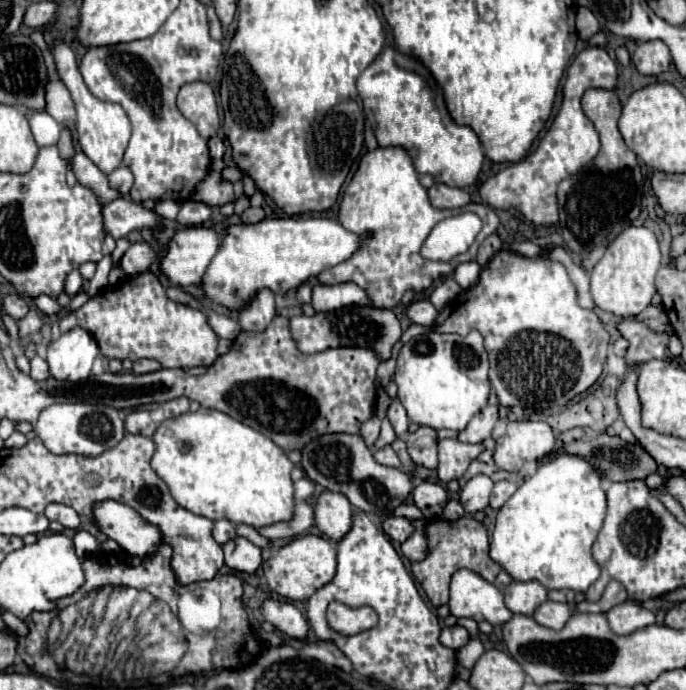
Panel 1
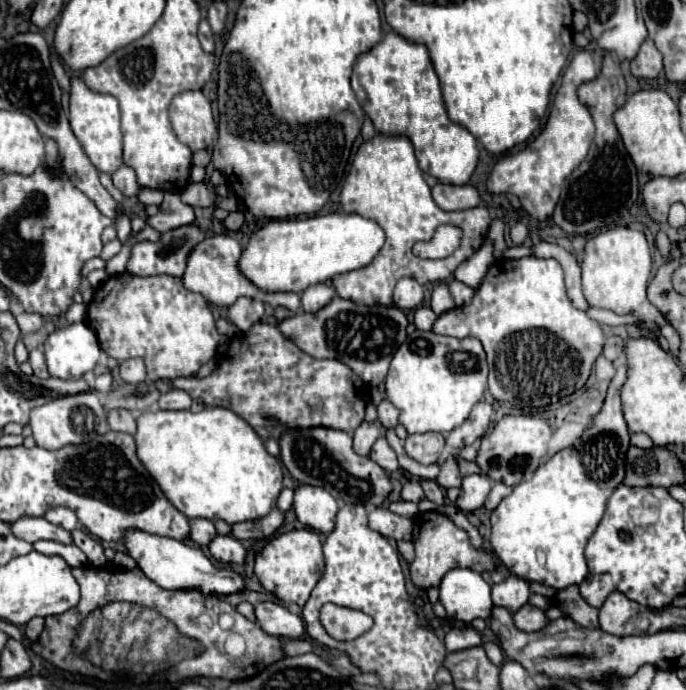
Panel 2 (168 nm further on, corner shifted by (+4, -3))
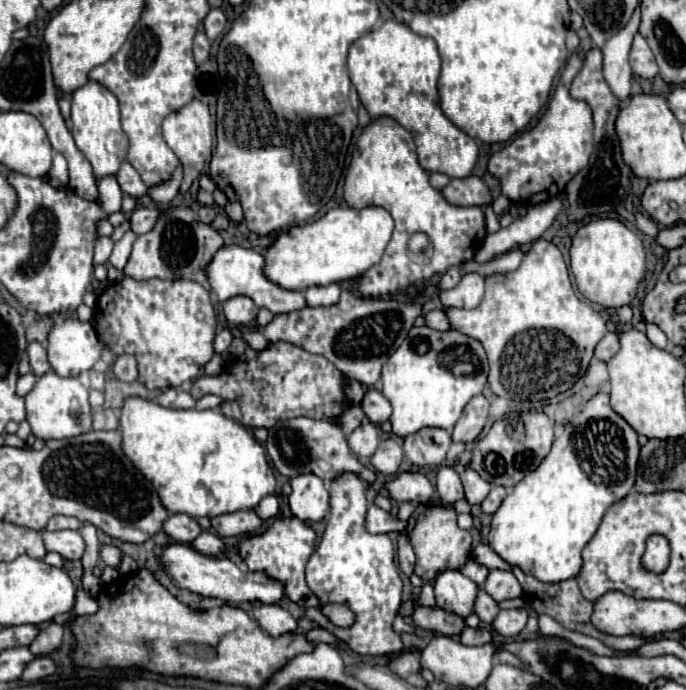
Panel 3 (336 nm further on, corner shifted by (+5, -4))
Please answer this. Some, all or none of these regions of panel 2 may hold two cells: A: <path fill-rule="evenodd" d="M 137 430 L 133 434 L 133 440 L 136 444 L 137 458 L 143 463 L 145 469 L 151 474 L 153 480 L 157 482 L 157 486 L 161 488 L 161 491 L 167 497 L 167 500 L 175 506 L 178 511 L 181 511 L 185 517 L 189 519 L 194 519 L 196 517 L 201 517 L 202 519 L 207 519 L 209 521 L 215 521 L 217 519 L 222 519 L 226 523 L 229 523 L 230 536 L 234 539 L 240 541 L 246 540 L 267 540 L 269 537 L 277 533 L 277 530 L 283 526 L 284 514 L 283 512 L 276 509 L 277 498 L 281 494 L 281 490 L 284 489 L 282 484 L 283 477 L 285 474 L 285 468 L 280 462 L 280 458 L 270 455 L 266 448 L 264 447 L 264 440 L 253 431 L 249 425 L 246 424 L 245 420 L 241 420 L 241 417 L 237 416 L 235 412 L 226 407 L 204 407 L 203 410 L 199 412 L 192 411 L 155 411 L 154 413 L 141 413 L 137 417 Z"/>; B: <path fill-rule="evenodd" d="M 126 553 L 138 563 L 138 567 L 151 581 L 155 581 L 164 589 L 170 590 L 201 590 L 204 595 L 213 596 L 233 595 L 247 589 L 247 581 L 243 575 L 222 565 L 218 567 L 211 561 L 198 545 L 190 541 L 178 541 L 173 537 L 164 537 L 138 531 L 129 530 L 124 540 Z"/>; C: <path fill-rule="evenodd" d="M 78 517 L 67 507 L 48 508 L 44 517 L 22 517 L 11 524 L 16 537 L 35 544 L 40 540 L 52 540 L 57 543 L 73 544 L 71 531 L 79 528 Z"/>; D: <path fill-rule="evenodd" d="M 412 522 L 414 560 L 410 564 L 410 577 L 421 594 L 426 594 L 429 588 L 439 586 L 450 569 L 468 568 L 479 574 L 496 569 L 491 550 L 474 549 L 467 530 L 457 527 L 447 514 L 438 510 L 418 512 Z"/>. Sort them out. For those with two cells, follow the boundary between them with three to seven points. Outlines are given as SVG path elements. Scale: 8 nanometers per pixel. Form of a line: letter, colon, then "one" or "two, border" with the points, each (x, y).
A: two, border (275, 508), (271, 508), (258, 518), (243, 520), (229, 525)
B: one
C: two, border (43, 517), (57, 525), (70, 532)
D: one

